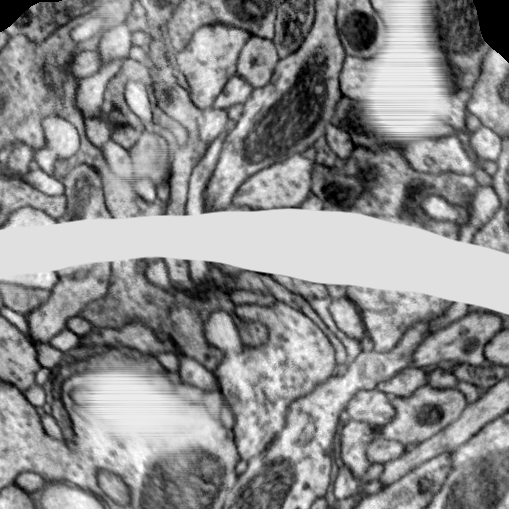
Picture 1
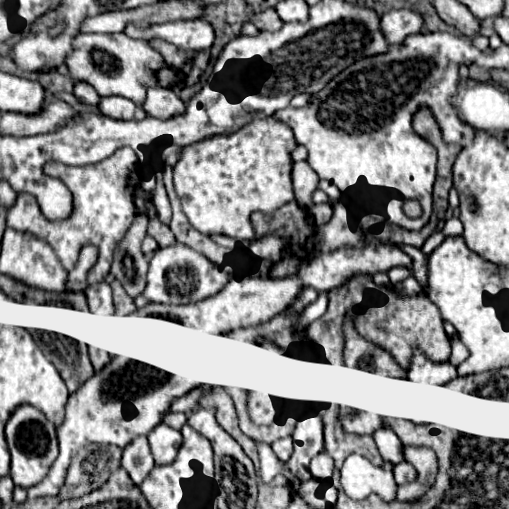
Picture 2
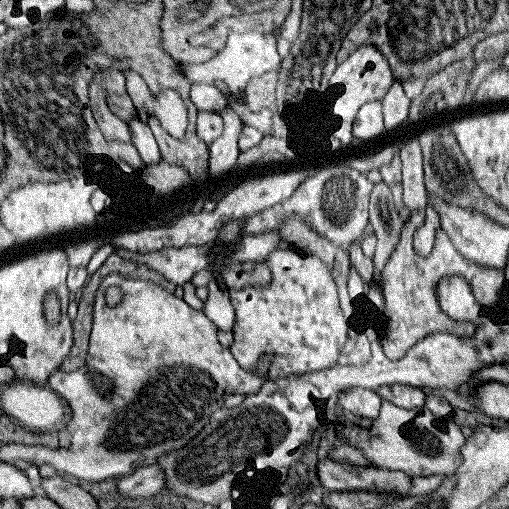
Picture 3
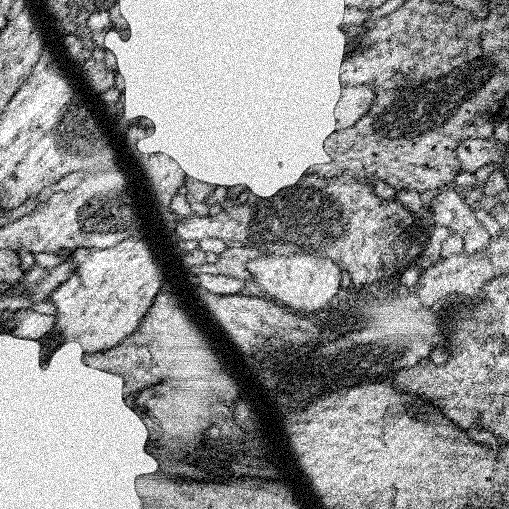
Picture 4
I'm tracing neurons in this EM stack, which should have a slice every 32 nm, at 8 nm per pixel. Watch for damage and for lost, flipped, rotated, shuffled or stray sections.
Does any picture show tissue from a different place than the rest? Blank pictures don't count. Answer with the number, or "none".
4

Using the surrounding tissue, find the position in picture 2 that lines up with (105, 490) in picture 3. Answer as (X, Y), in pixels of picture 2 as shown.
(430, 22)

